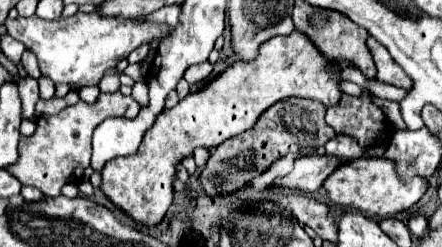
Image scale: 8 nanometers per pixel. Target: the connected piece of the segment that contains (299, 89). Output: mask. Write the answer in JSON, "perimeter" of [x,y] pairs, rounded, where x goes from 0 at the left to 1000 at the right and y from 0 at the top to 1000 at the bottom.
{"perimeter":[[[674,126],[656,150],[615,150],[588,182],[575,247],[529,247],[507,296],[475,320],[457,360],[434,368],[389,441],[357,466],[348,514],[326,547],[321,603],[294,636],[267,636],[231,684],[231,773],[299,870],[308,895],[344,919],[362,903],[394,806],[398,676],[416,636],[434,628],[443,595],[484,603],[502,571],[534,555],[584,498],[584,474],[633,401],[683,393],[756,425],[774,368],[765,352],[769,304],[751,287],[747,247],[733,239],[715,190]]]}

